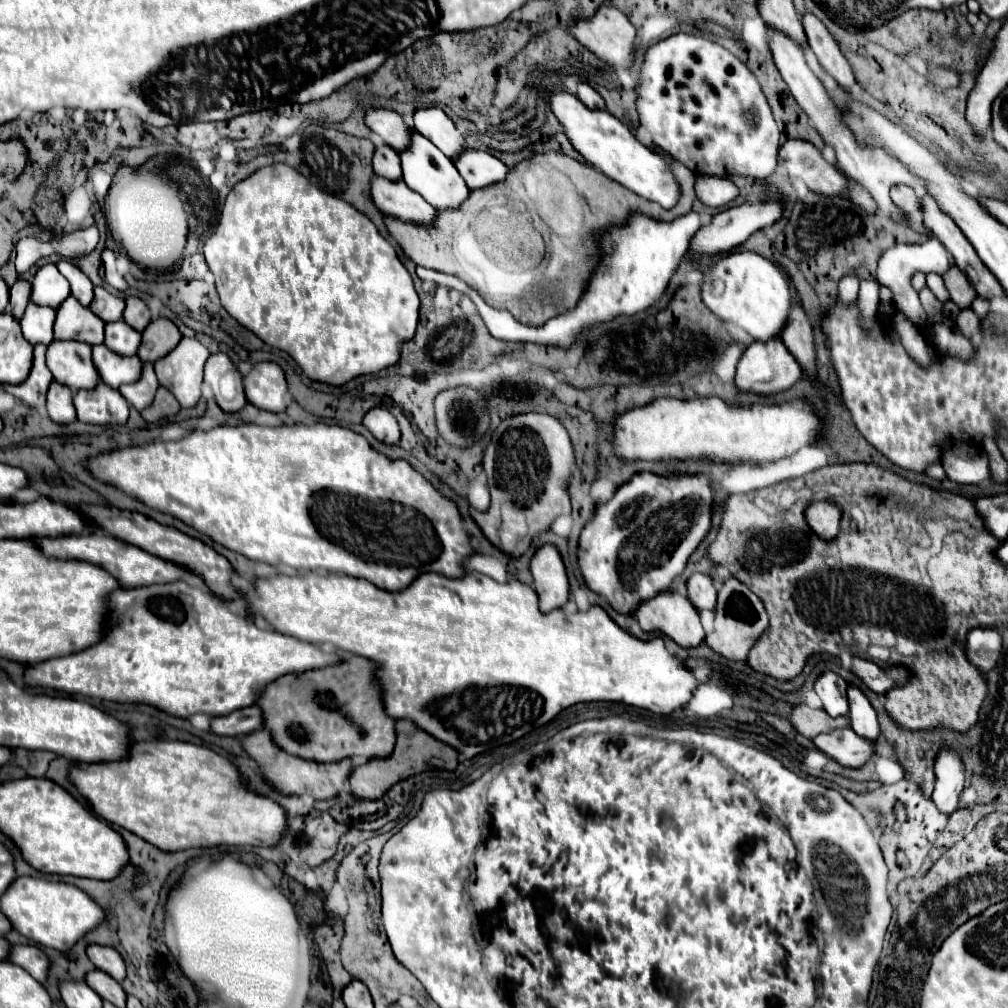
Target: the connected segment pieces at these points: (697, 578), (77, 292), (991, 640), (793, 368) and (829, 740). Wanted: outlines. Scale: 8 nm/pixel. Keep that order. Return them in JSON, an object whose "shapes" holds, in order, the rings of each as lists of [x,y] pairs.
{"shapes":[[[[696,573],[692,577],[688,577],[686,581],[686,587],[688,587],[688,599],[694,607],[698,607],[698,611],[714,611],[716,607],[716,589],[712,585],[712,579],[702,575],[702,573]]],[[[60,261],[58,263],[58,271],[68,279],[68,283],[70,283],[70,289],[72,289],[72,295],[82,303],[82,305],[90,305],[90,301],[92,301],[92,289],[94,289],[94,285],[92,285],[92,281],[74,265],[74,263],[70,263],[70,261]]],[[[974,629],[968,633],[966,655],[982,671],[990,671],[1002,651],[1002,635],[996,629]]],[[[768,339],[768,341],[754,341],[740,357],[738,371],[736,371],[736,385],[750,393],[780,393],[790,389],[804,371],[800,369],[800,363],[796,357],[784,347],[780,339]]],[[[850,727],[816,735],[812,743],[842,767],[858,769],[874,753],[874,743],[858,737]]]]}

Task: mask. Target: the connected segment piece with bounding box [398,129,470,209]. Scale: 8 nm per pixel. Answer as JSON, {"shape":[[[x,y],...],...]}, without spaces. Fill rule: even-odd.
{"shape":[[[412,129],[412,135],[414,137],[412,137],[412,143],[408,145],[408,149],[398,153],[400,161],[402,161],[402,171],[404,171],[404,177],[402,177],[404,183],[412,191],[418,191],[434,209],[456,209],[456,207],[460,207],[460,203],[470,195],[470,189],[466,187],[464,179],[456,171],[452,161],[436,145],[432,145],[428,139],[424,139],[414,129]]]}

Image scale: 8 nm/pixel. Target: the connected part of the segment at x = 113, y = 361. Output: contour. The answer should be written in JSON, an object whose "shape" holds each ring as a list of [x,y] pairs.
{"shape":[[[106,345],[92,347],[92,363],[104,383],[110,387],[120,387],[124,383],[134,383],[140,377],[142,361],[134,357],[122,357],[110,351]]]}

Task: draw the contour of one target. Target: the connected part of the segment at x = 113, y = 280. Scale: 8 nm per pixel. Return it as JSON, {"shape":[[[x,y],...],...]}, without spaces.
{"shape":[[[110,249],[102,251],[102,267],[100,267],[100,277],[114,289],[124,291],[126,289],[126,281],[124,277],[116,271],[116,255]]]}

